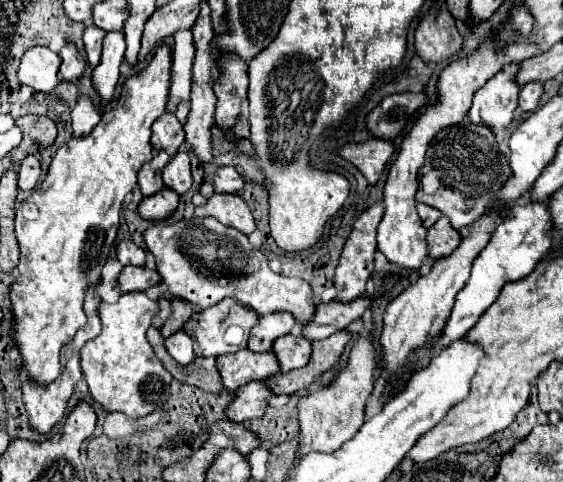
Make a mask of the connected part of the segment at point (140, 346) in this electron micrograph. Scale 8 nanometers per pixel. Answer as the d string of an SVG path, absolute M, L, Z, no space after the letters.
M139 292L123 294L117 302L101 302L99 306L103 332L81 348L81 368L93 400L107 412L123 412L131 418L141 418L163 406L171 396L169 388L173 376L159 362L145 336L155 314L159 314L157 302Z

